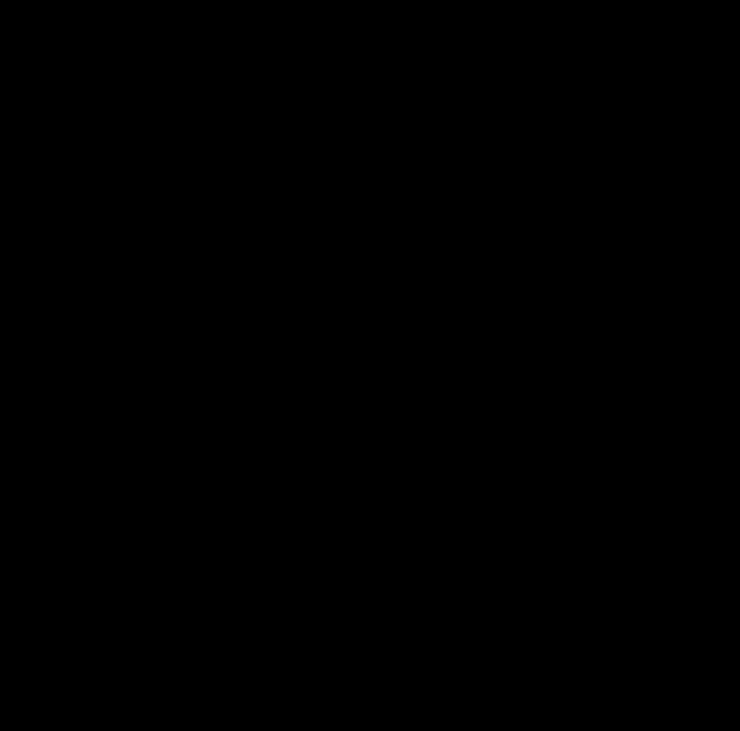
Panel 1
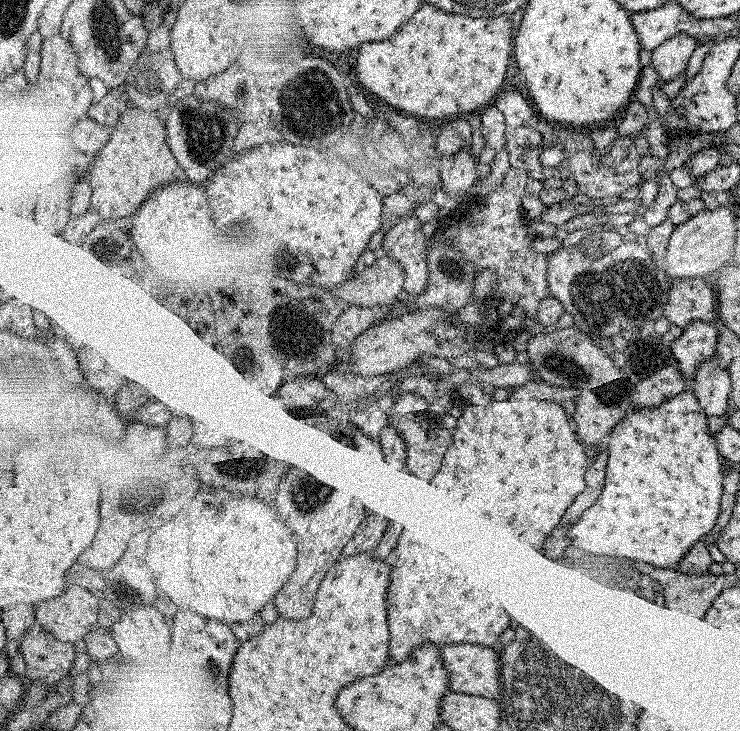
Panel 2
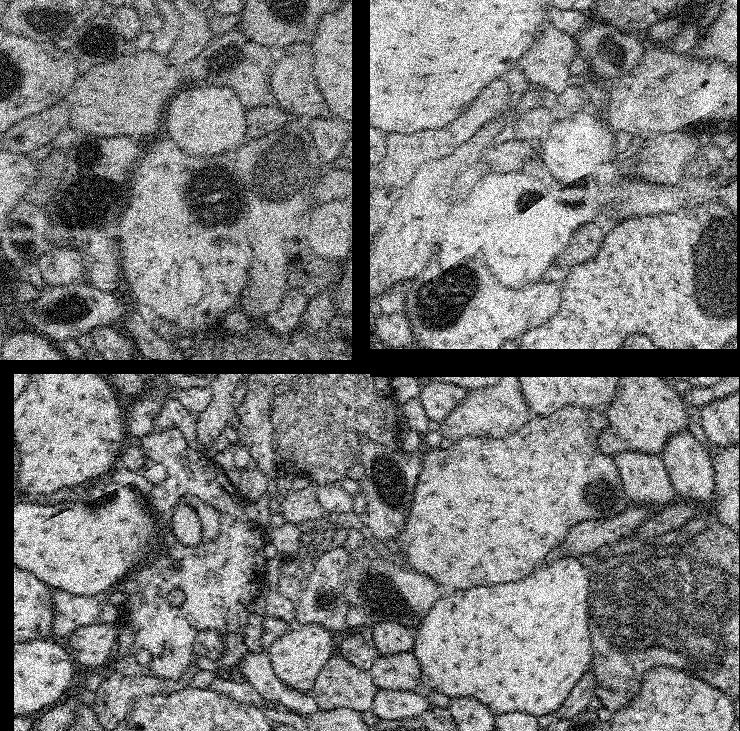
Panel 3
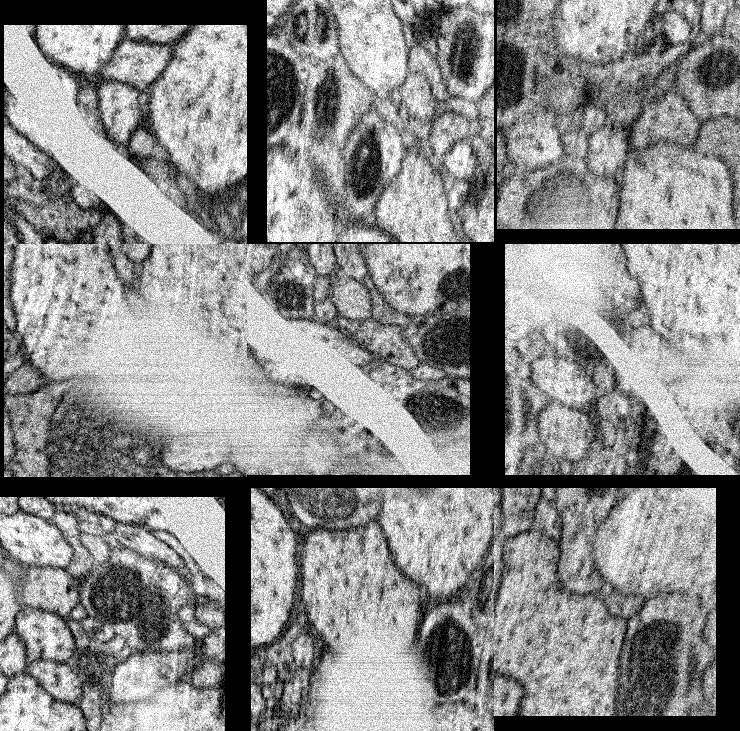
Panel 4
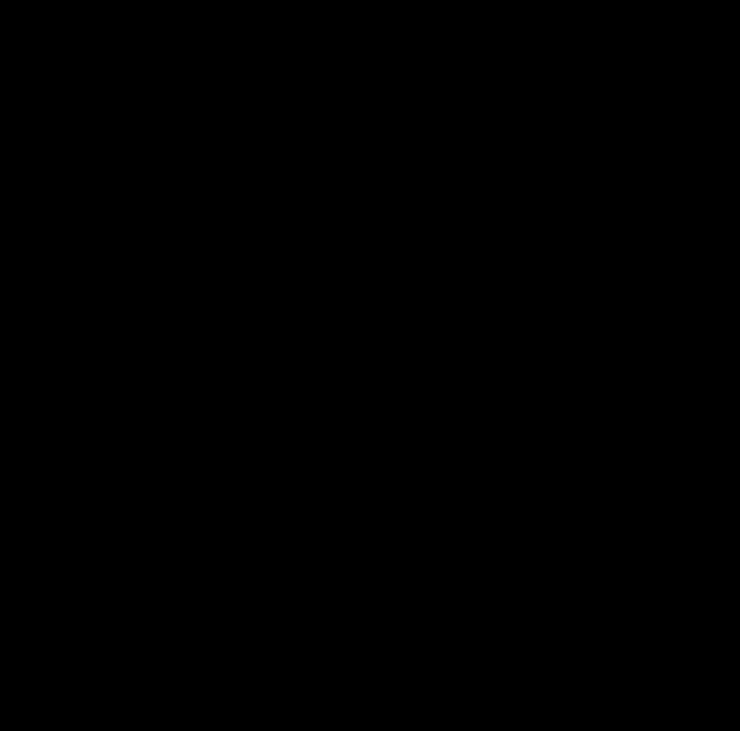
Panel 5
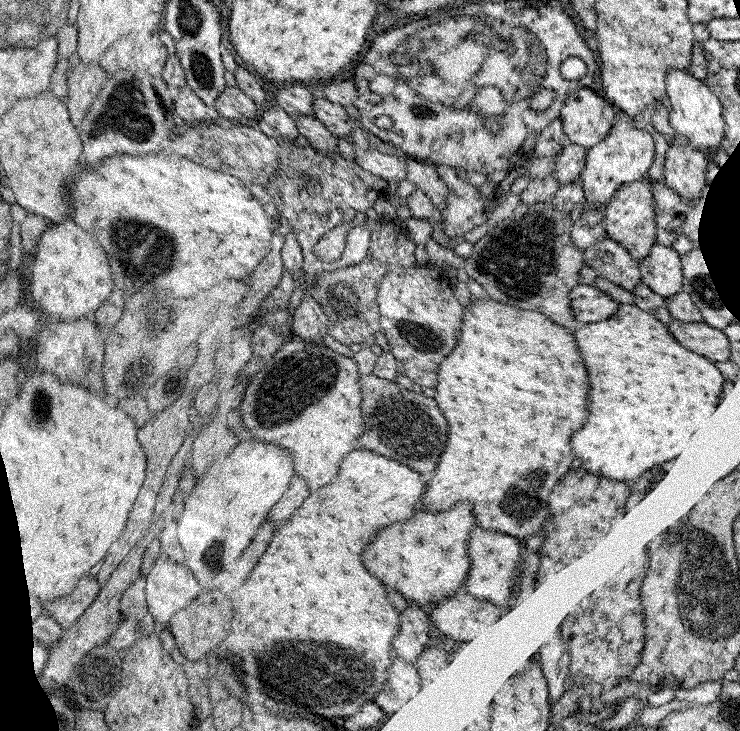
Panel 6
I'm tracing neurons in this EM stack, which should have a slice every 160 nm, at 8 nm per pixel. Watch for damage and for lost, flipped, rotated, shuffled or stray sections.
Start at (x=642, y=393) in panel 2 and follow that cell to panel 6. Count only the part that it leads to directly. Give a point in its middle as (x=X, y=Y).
(x=609, y=259)

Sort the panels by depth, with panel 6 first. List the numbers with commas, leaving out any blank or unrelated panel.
6, 3, 2, 4

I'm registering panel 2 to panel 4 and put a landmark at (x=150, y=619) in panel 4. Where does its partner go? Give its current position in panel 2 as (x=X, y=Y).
(x=599, y=329)

